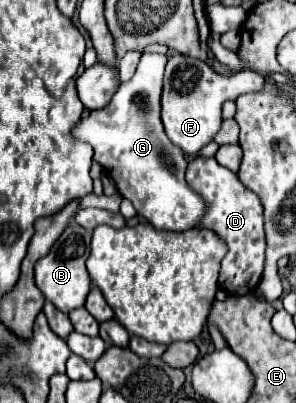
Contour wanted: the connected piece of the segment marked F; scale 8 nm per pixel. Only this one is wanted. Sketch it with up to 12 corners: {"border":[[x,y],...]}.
{"border":[[176,53],[162,89],[166,135],[196,155],[222,103],[260,91],[254,71],[220,75]]}

